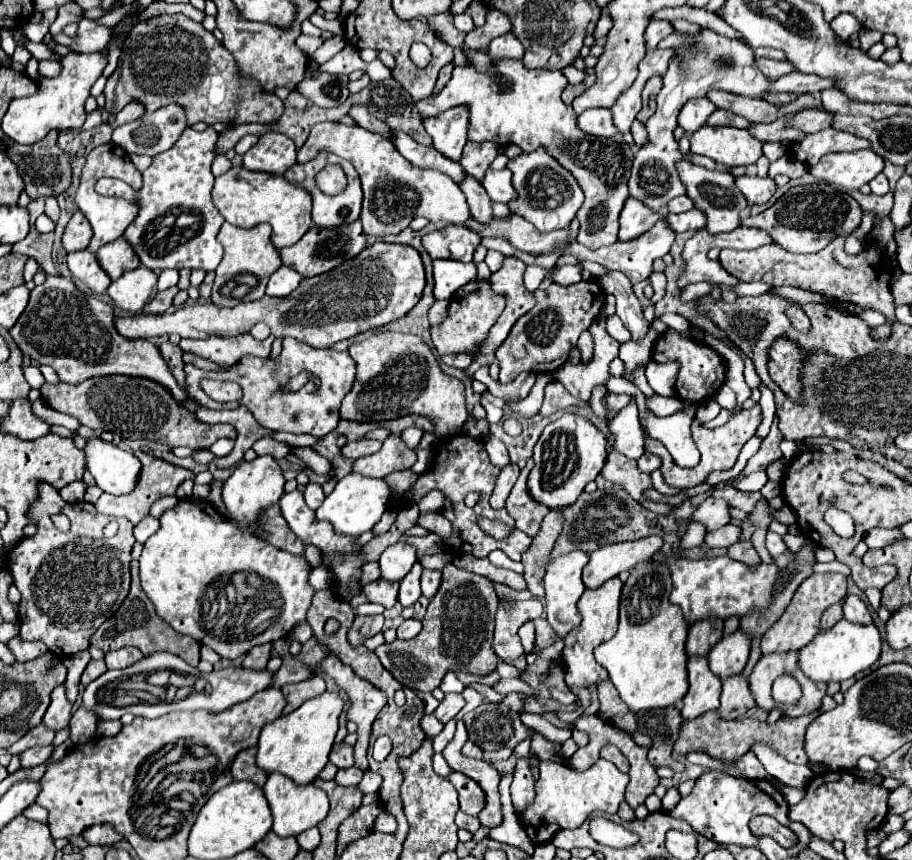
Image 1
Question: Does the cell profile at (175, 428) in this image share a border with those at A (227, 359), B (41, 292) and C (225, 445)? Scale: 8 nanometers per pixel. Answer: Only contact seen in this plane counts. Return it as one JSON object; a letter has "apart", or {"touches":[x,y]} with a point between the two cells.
{"A":"apart","B":{"touches":[129,376]},"C":{"touches":[220,438]}}

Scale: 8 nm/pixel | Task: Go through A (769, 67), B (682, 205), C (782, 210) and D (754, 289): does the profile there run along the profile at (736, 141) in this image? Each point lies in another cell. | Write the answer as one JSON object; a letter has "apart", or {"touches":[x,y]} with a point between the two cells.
{"A":"apart","B":"apart","C":"apart","D":"apart"}

